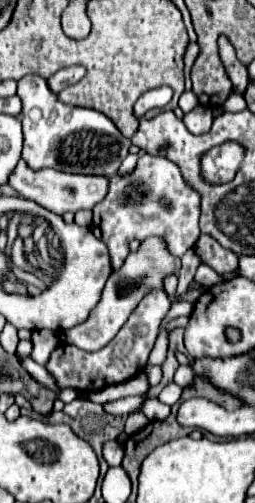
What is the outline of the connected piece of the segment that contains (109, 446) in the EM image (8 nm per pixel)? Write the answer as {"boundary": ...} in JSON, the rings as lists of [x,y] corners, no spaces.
{"boundary":[[[122,432],[117,441],[108,441],[103,445],[102,455],[110,467],[121,465],[124,447],[119,442],[124,442],[127,438],[125,432]]]}

